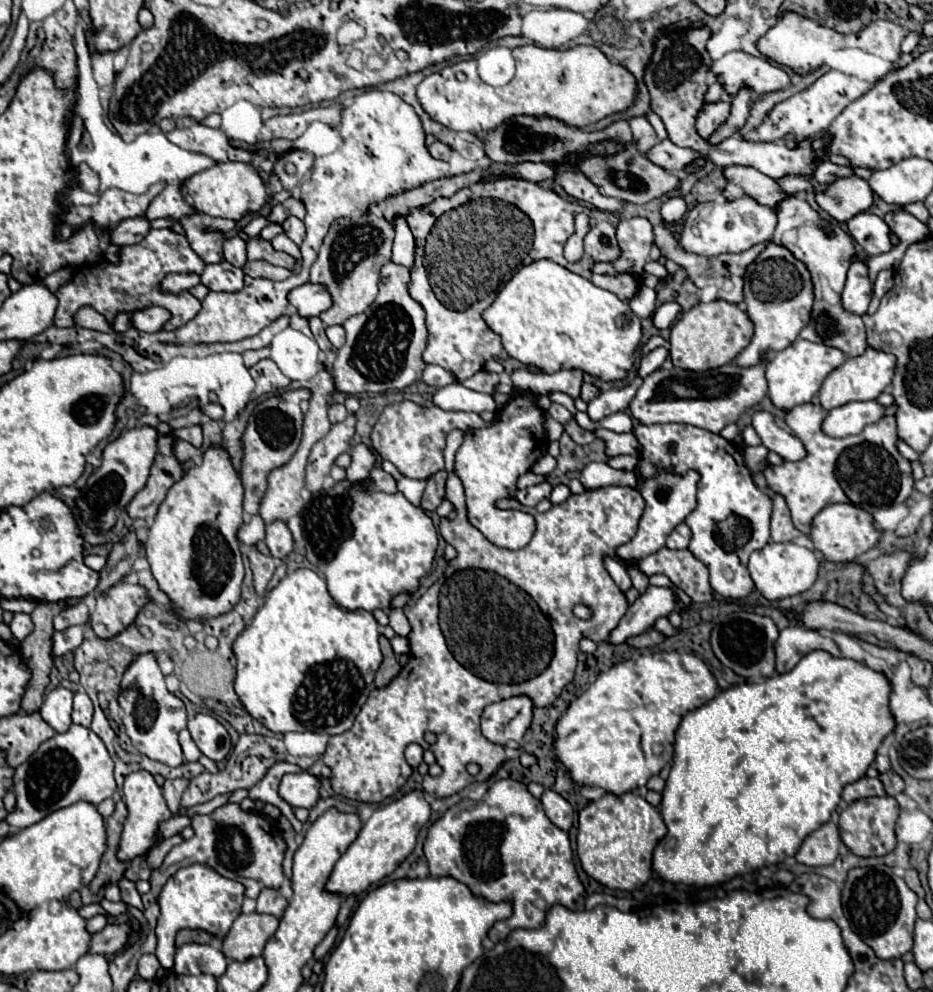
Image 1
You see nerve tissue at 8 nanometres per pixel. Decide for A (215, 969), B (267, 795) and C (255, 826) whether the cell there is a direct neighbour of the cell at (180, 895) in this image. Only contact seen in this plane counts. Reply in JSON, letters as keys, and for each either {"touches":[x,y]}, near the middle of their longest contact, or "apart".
{"A":{"touches":[173,959]},"B":"apart","C":{"touches":[197,863]}}

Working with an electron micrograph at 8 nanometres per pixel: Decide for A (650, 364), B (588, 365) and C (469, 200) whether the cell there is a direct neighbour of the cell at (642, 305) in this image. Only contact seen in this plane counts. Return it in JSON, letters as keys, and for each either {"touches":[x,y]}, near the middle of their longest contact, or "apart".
{"A":"apart","B":{"touches":[633,310]},"C":{"touches":[635,292]}}

